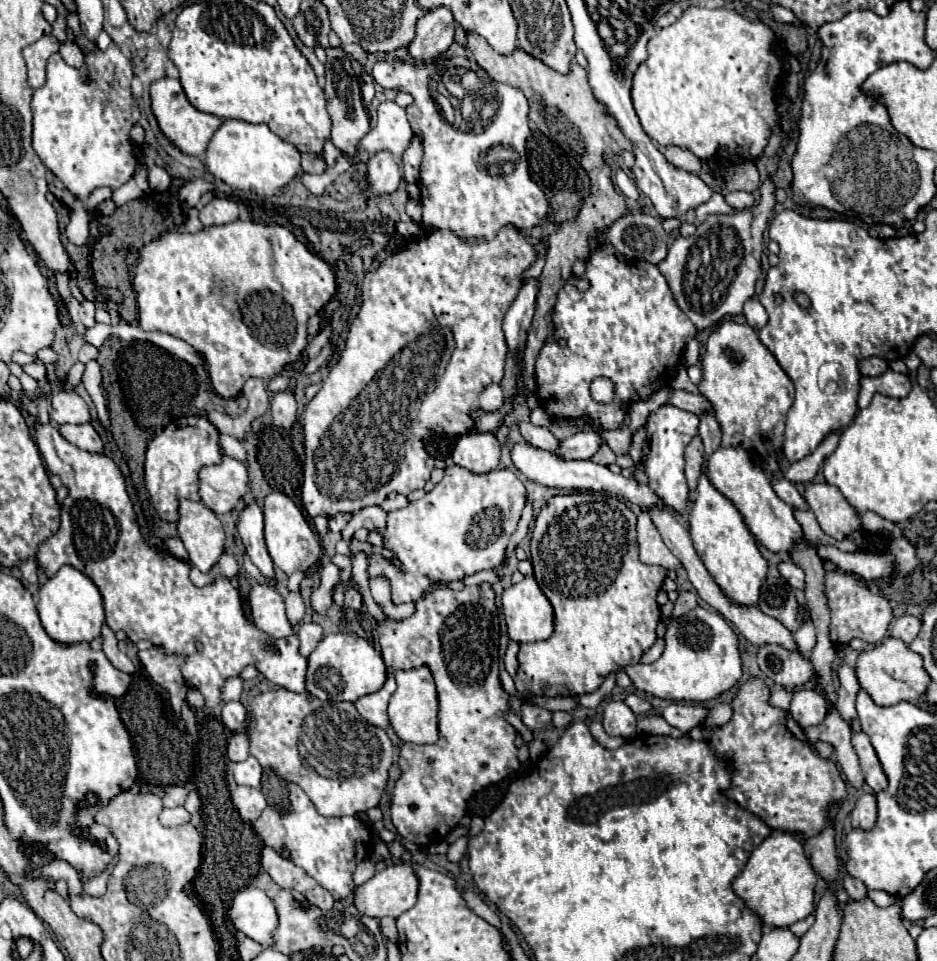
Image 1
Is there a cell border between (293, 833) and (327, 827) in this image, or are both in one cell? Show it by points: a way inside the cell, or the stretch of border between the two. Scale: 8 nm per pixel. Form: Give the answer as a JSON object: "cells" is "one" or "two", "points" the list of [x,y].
{"cells":"one","points":[[332,836]]}

